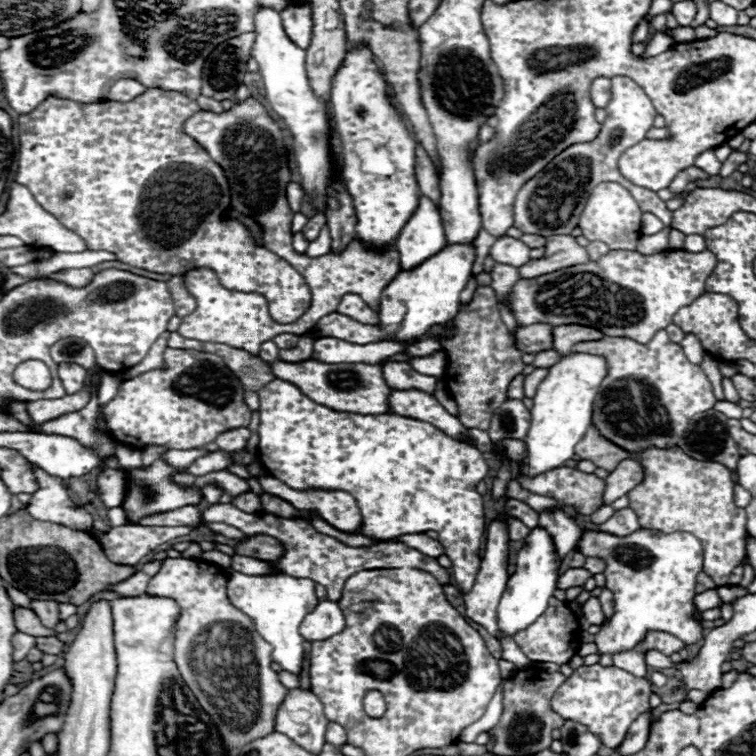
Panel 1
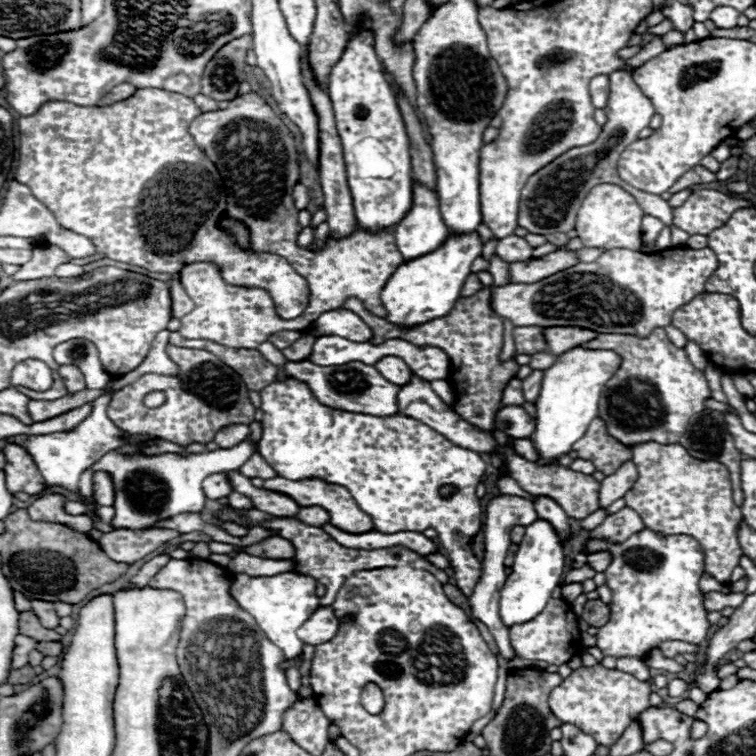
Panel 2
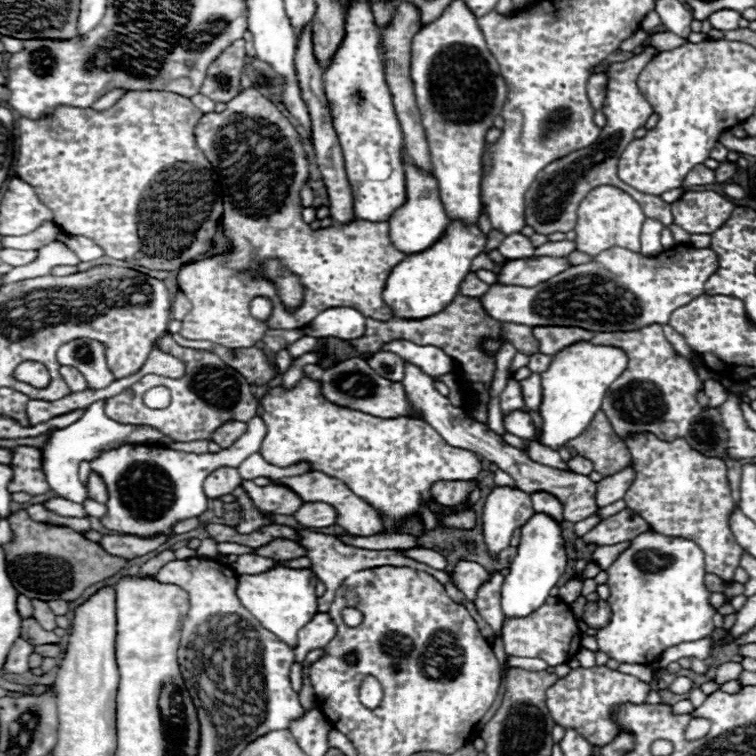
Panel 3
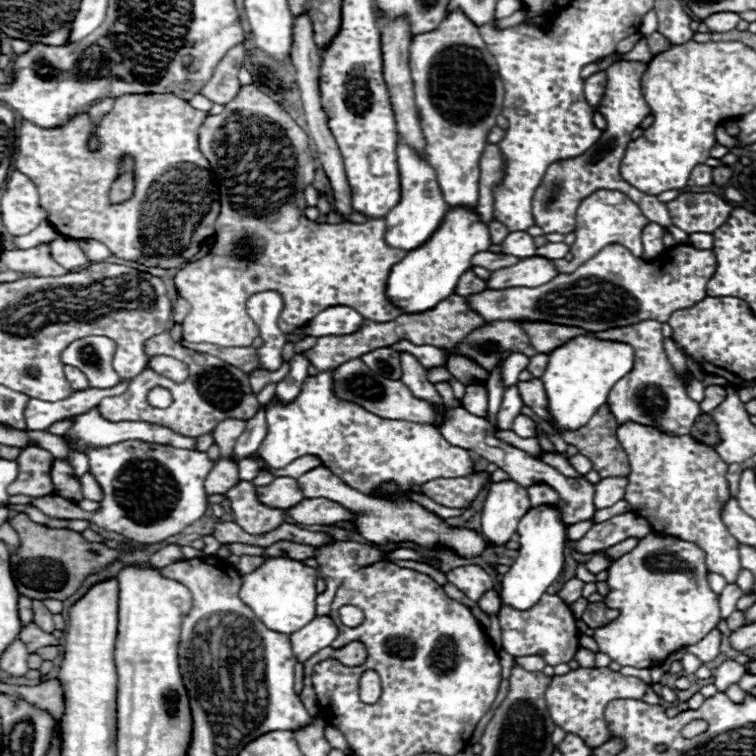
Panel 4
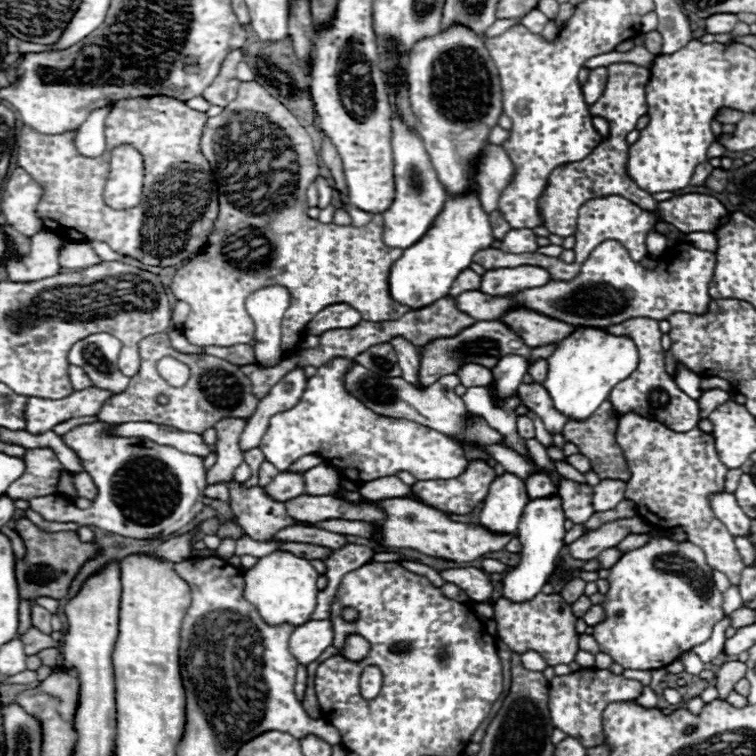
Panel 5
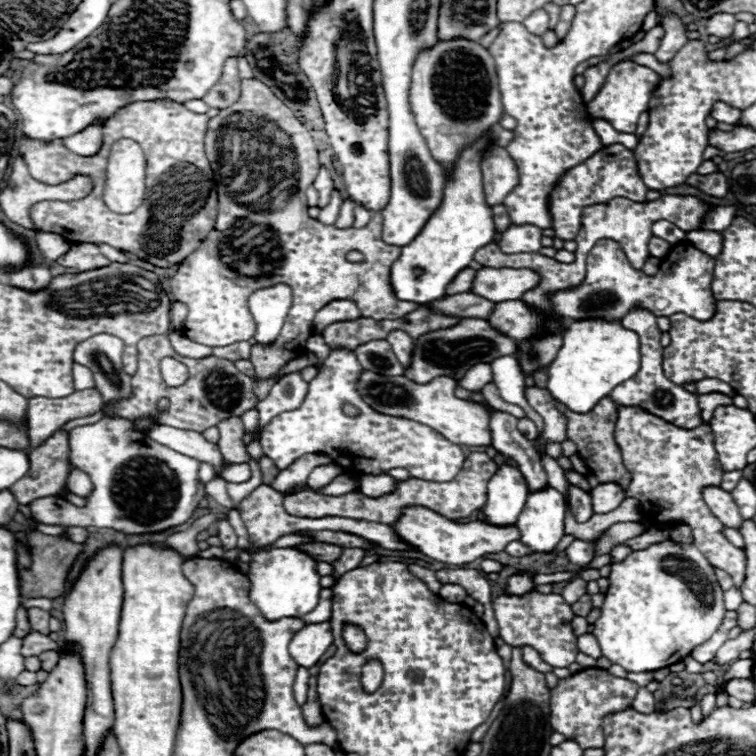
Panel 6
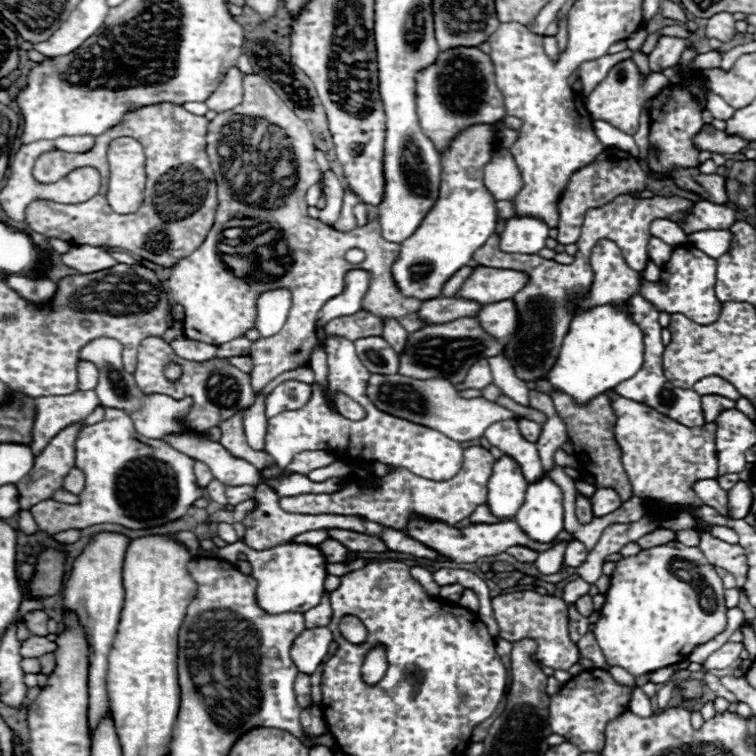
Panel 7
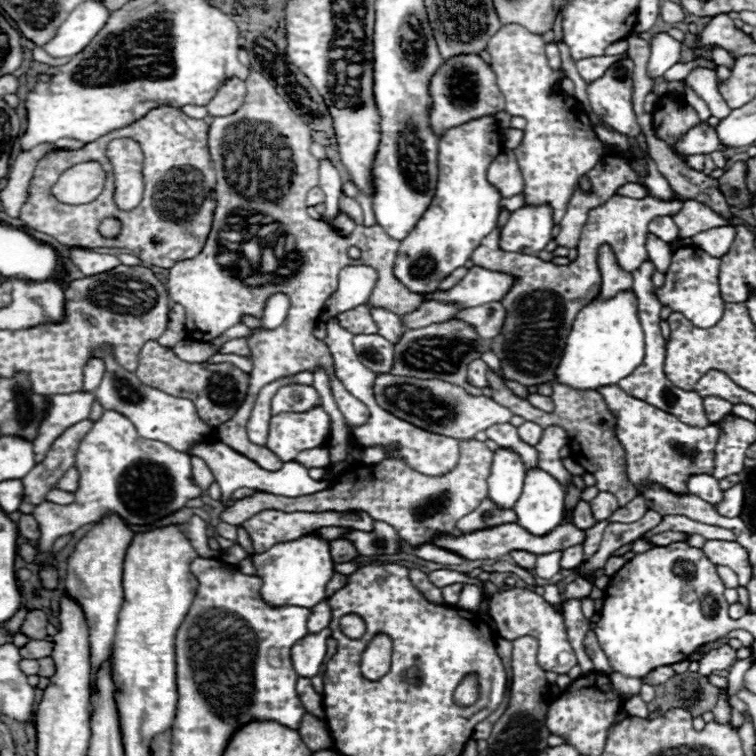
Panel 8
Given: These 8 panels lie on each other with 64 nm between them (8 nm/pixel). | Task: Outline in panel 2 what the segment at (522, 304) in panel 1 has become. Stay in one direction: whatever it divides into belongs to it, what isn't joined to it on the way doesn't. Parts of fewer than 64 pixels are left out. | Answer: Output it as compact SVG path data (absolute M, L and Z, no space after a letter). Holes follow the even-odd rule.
M626 248L606 250L596 262L580 262L572 270L562 270L536 284L508 284L492 290L492 308L498 316L512 320L514 326L580 326L600 334L632 334L646 338L654 328L664 328L672 322L674 310L688 304L704 292L704 282L718 268L718 258L710 248L668 248L656 254L632 252Z

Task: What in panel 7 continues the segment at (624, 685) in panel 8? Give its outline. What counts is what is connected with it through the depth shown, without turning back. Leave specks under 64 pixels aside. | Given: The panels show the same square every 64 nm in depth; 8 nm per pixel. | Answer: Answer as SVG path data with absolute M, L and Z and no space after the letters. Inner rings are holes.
M610 666L610 668L608 668L608 672L612 674L612 678L616 678L616 682L620 682L620 684L630 684L630 686L636 686L636 684L634 684L634 678L632 678L632 674L628 674L624 668L620 668L620 666Z

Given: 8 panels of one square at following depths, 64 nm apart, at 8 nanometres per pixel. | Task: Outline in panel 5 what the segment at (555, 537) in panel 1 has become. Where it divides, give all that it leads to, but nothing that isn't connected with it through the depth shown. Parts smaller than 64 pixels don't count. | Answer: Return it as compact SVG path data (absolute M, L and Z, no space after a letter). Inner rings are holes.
M542 472L540 474L532 474L532 478L528 478L526 490L528 490L530 498L550 498L550 496L556 494L556 486Z

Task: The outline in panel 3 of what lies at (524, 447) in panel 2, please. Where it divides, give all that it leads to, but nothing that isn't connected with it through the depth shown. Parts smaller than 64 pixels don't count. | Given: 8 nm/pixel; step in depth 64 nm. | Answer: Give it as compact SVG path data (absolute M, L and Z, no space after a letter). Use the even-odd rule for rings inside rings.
M532 440L524 452L526 452L534 462L540 462L540 464L546 464L546 466L552 466L552 468L560 468L560 470L568 470L568 464L558 456L558 452L540 446L536 440Z

